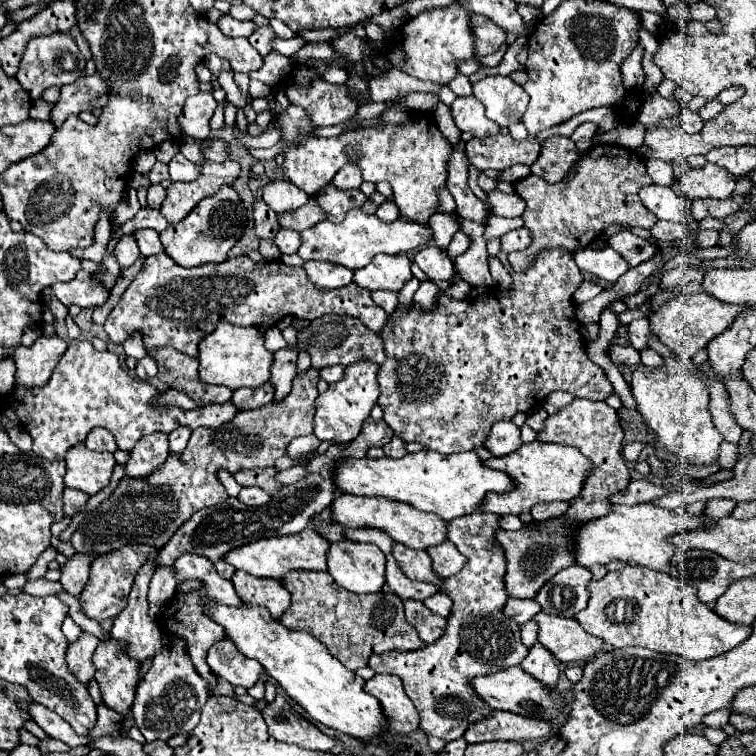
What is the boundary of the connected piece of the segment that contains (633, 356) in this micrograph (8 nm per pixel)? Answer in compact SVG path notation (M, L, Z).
M610 344L606 350L608 358L618 364L618 366L640 366L640 352L632 346L620 346L620 344Z

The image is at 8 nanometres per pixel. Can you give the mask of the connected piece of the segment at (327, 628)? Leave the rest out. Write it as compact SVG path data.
M288 572L282 584L292 594L292 606L280 622L290 630L304 630L316 636L330 654L346 668L358 670L368 664L372 654L386 650L414 650L424 642L404 618L402 600L396 594L350 594L336 588L328 572Z

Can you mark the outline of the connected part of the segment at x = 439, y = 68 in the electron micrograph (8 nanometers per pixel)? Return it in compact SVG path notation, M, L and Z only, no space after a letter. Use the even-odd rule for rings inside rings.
M458 2L446 8L424 10L404 24L400 40L394 42L404 58L402 72L418 80L430 80L436 84L448 84L460 74L458 64L476 56L476 36L470 26L470 12Z

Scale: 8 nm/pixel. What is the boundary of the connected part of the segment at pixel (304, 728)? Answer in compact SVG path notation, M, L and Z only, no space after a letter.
M276 696L274 702L266 704L262 714L268 724L268 734L280 742L320 752L330 752L334 748L334 740L322 734L312 722L302 718L298 712L294 712L284 696Z

